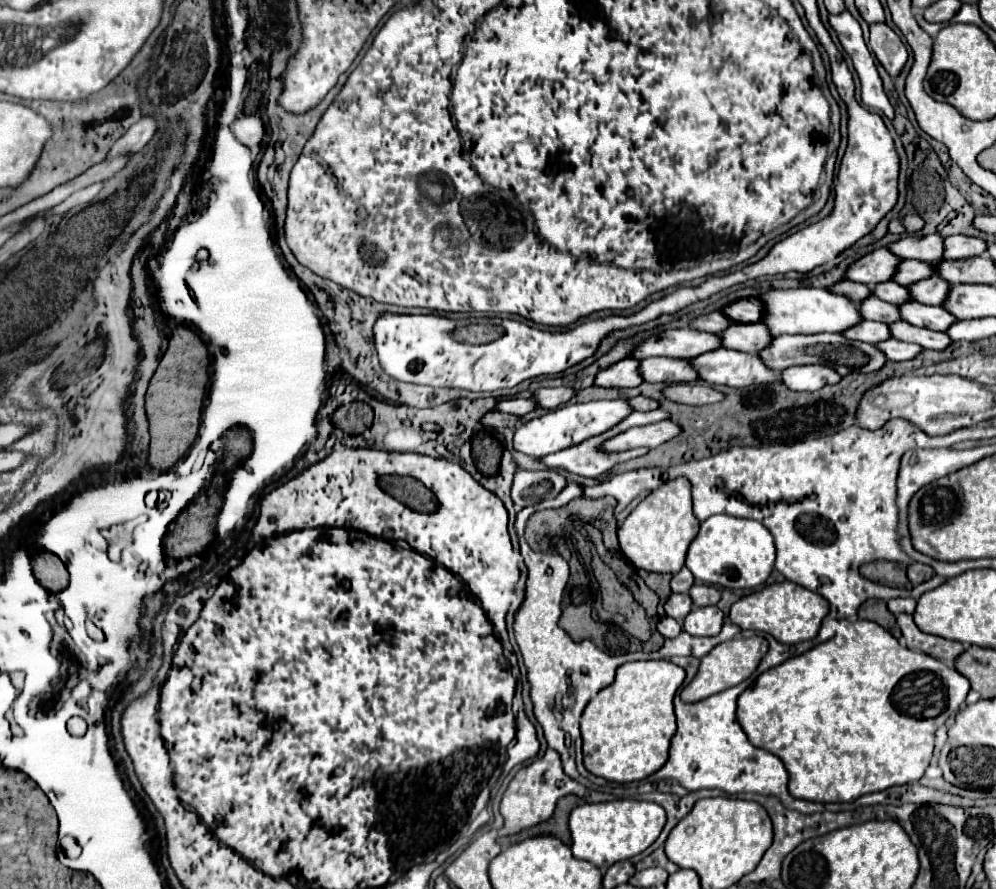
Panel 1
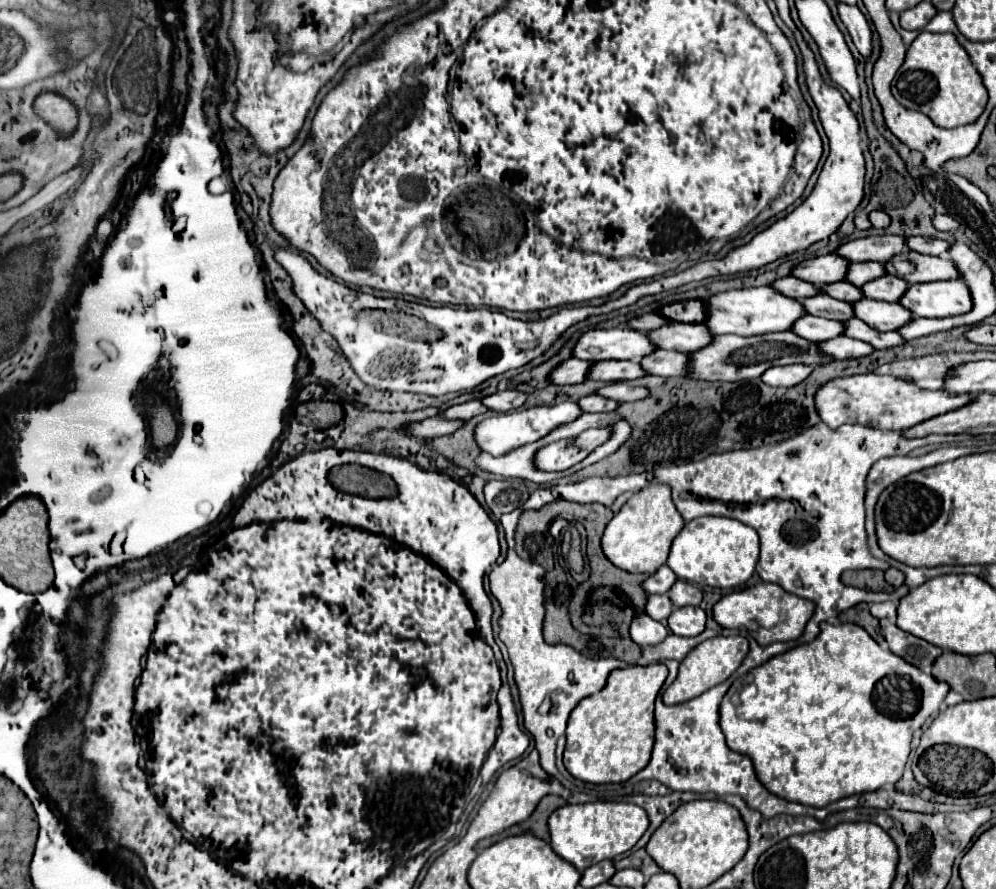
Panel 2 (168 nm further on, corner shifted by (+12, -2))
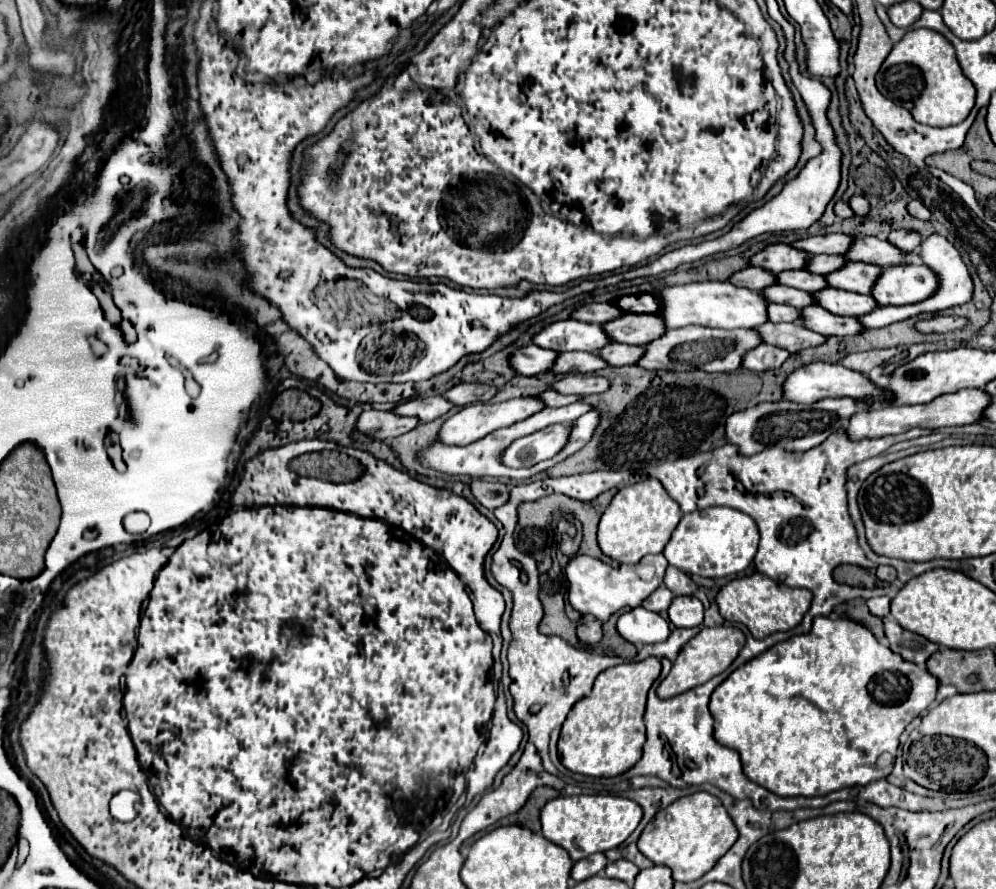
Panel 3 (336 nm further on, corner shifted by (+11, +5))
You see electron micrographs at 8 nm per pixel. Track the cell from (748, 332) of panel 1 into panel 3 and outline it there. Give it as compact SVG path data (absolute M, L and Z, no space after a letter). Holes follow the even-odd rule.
M634 313L620 315L602 325L604 333L608 333L612 341L630 343L630 345L644 345L660 337L660 333L664 333L666 329L658 315L634 315Z

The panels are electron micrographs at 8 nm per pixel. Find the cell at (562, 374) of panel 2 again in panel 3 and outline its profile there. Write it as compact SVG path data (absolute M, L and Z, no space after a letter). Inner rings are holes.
M526 345L526 347L516 347L508 363L518 375L532 377L532 375L550 371L556 355L558 353L552 353L552 349L540 349L538 345Z

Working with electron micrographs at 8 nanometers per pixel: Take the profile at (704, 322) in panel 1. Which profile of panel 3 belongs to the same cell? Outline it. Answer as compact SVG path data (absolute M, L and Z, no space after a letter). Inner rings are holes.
M586 303L586 305L580 305L572 311L572 319L578 319L578 321L586 321L586 323L596 323L596 325L602 325L606 321L612 321L616 317L620 317L622 311L612 307L610 303Z

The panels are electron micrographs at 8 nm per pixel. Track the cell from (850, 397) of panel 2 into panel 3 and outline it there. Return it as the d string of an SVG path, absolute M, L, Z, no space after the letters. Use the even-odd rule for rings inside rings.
M814 361L814 363L808 363L800 369L794 369L786 381L782 383L782 397L788 399L788 401L794 401L794 403L804 403L804 405L810 405L818 399L824 399L824 397L866 397L870 395L872 399L890 399L890 393L872 385L868 377L864 377L862 373L858 371L850 371L838 363L824 363L824 361Z

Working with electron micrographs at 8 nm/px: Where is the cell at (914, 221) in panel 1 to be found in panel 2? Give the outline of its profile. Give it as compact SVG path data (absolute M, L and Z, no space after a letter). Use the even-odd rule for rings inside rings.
M877 210L877 212L871 212L869 214L869 220L873 224L873 228L887 228L891 224L891 216L885 214L883 210Z

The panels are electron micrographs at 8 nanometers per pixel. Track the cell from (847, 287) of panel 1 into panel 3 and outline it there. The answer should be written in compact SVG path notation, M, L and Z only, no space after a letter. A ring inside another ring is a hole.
M746 267L742 271L736 271L734 275L730 275L728 281L738 285L738 287L748 287L748 289L754 289L754 291L762 291L764 287L776 283L774 273L764 271L760 267Z

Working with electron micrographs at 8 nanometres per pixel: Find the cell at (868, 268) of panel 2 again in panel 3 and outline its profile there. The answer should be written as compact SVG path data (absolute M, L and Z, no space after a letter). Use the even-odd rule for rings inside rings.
M812 255L812 257L808 257L804 269L810 273L824 275L824 273L832 273L832 269L838 269L844 263L846 261L840 255Z

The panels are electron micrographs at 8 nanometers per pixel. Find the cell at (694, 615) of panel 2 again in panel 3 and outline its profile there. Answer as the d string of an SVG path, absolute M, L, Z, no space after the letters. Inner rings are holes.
M692 595L674 597L674 601L668 609L668 617L676 627L698 627L704 617L704 607L702 607L700 599L692 597Z

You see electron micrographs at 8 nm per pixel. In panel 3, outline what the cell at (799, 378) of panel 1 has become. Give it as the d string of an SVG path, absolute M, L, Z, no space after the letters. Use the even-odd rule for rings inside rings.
M758 345L754 349L750 349L748 353L742 355L742 365L744 369L750 371L764 371L764 369L776 369L780 367L786 359L788 359L788 351L784 349L776 349L774 345Z

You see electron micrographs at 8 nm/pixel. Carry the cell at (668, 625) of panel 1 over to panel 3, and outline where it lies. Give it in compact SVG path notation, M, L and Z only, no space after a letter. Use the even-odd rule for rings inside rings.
M636 607L622 613L616 623L616 629L626 641L634 645L660 643L660 641L666 641L670 635L668 621L644 607Z

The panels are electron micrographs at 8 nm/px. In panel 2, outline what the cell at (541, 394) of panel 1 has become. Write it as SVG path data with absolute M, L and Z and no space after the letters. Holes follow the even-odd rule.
M505 390L497 392L493 396L487 396L481 400L485 406L489 406L493 412L511 412L521 408L527 402L527 394L519 390Z

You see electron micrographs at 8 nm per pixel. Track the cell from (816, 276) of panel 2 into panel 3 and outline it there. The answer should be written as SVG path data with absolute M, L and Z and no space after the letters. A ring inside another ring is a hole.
M782 243L766 245L762 251L750 257L752 267L762 267L770 273L780 273L788 269L802 269L804 261L808 261L808 255L804 251L792 249Z

